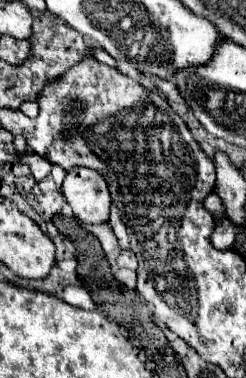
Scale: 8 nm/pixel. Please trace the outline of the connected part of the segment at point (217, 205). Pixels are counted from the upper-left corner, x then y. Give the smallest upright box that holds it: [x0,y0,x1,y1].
[203,193,224,216]

